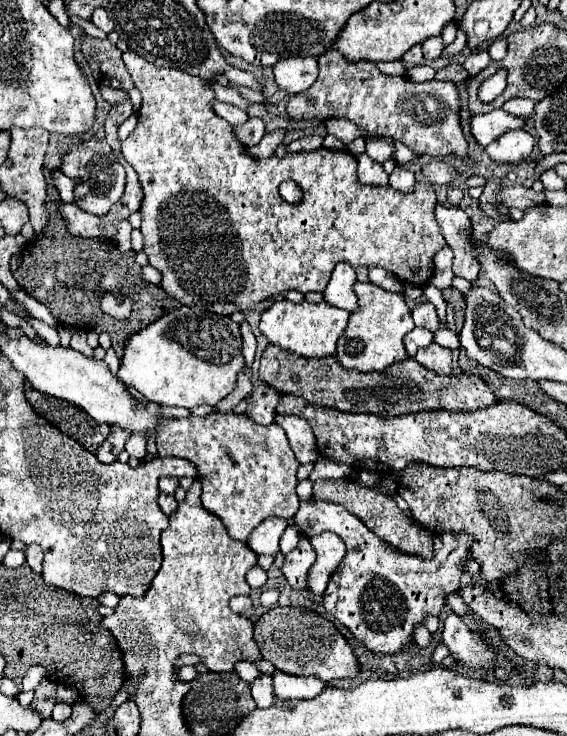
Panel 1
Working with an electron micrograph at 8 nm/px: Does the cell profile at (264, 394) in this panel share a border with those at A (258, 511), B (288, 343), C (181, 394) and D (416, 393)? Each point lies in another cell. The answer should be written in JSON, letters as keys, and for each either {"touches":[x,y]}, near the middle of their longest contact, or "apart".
{"A":{"touches":[256,421]},"B":"apart","C":"apart","D":{"touches":[274,387]}}

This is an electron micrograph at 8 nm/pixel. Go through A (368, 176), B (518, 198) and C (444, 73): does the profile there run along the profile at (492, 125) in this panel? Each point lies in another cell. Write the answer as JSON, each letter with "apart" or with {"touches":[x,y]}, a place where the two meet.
{"A":"apart","B":"apart","C":"apart"}

